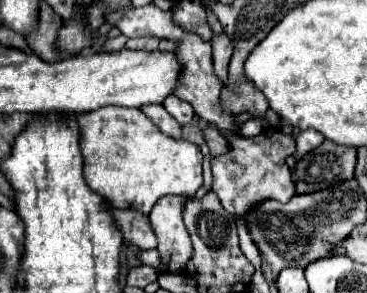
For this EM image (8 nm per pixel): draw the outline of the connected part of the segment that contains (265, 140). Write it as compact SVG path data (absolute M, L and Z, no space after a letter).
M267 127L257 137L231 135L229 141L233 143L233 149L211 159L211 167L213 167L211 189L219 197L225 211L247 225L245 221L247 213L253 207L257 207L261 201L277 199L281 203L287 203L295 195L291 169L287 165L287 157L295 155L295 139L281 133L279 129Z

